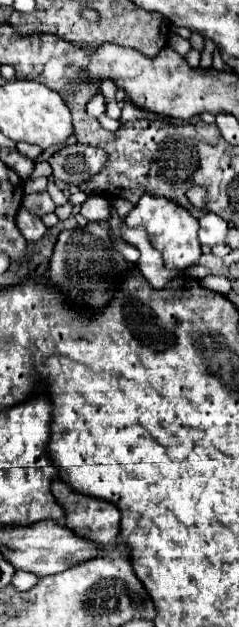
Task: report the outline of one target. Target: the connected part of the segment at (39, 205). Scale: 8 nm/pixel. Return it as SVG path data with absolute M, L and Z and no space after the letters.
M47 190L25 196L25 198L23 198L23 206L25 206L27 210L31 210L33 214L37 214L37 216L43 216L43 214L55 210L55 204L53 204L53 200L51 200L51 196L49 196Z

